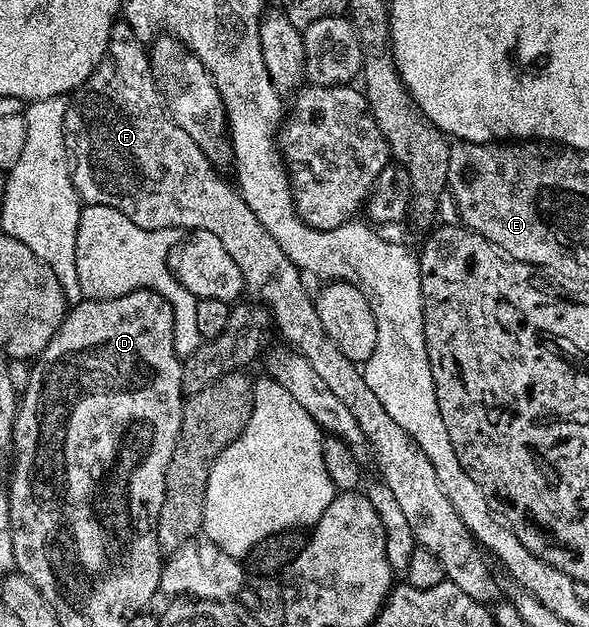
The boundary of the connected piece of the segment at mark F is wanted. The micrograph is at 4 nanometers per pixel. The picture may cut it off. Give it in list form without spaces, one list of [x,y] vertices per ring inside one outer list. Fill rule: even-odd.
[[[117,21],[111,26],[107,54],[99,62],[97,69],[93,69],[91,76],[66,100],[63,109],[63,146],[69,156],[71,180],[84,204],[109,205],[109,209],[125,213],[125,217],[129,217],[133,225],[141,225],[141,229],[177,227],[188,232],[208,231],[219,238],[221,245],[225,245],[225,253],[229,253],[237,269],[241,269],[246,294],[271,312],[274,326],[283,334],[282,342],[291,350],[301,353],[305,361],[313,365],[325,385],[329,385],[331,392],[345,404],[349,413],[353,413],[357,425],[361,425],[361,433],[365,433],[370,454],[373,459],[375,455],[375,463],[383,474],[380,475],[381,481],[389,485],[389,489],[393,489],[393,497],[405,512],[416,544],[429,549],[429,553],[433,553],[433,557],[441,561],[446,582],[457,585],[461,593],[469,593],[469,597],[479,603],[491,605],[499,595],[499,583],[491,572],[492,564],[467,531],[465,521],[461,521],[461,517],[457,515],[457,509],[453,509],[453,501],[445,497],[445,489],[441,489],[441,481],[437,481],[433,465],[429,465],[429,459],[425,457],[425,453],[421,453],[413,437],[409,437],[409,433],[401,429],[401,425],[397,425],[397,421],[393,421],[389,413],[385,413],[385,405],[381,405],[381,401],[377,401],[374,396],[373,389],[365,385],[360,364],[349,361],[349,357],[345,357],[345,353],[337,349],[337,341],[333,341],[333,337],[325,333],[325,325],[321,325],[321,317],[317,317],[312,292],[307,292],[307,287],[303,284],[304,276],[299,268],[293,265],[293,261],[289,261],[289,257],[285,257],[285,253],[281,253],[281,245],[277,245],[277,241],[269,237],[269,229],[265,229],[265,225],[261,225],[261,221],[253,217],[253,209],[245,205],[238,190],[219,176],[222,174],[215,164],[208,161],[207,154],[195,144],[193,137],[189,137],[189,133],[185,133],[181,125],[171,120],[151,72],[148,48],[125,21]]]

